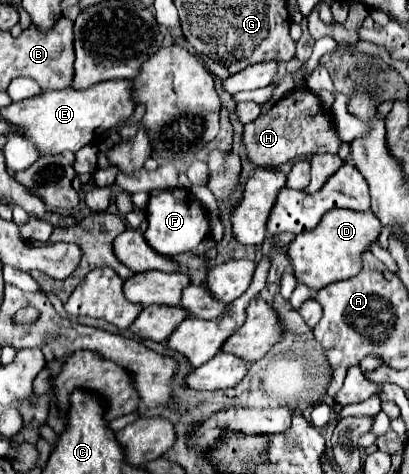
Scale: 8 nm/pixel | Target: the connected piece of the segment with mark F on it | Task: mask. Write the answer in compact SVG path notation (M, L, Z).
M186 189L152 191L146 217L148 229L144 231L144 239L156 253L164 257L174 257L184 251L196 249L208 235L208 215L204 213L202 205L194 199L194 195Z

